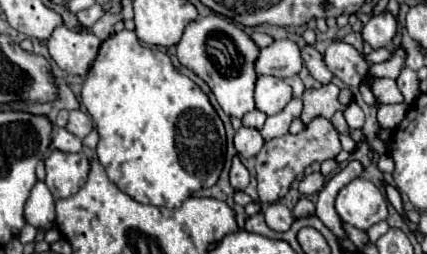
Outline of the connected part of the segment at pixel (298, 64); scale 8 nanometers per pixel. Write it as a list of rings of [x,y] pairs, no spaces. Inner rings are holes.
[[[287,39],[273,41],[269,47],[261,49],[259,59],[255,61],[257,75],[273,75],[281,79],[297,75],[301,67],[303,67],[301,49],[297,47],[297,43]]]

